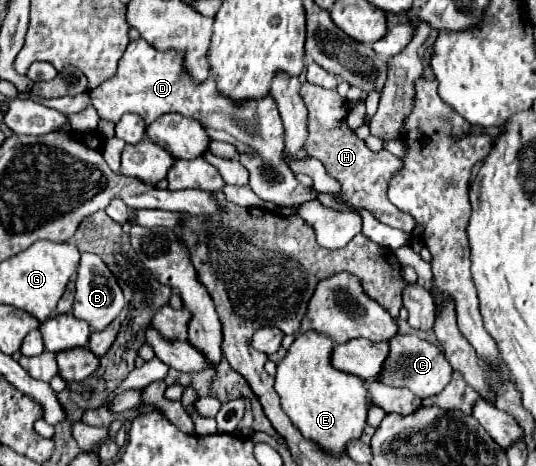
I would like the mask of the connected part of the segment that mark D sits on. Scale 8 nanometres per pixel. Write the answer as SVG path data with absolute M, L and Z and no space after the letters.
M141 38L129 42L113 78L93 88L89 96L103 120L117 122L123 114L131 112L139 114L145 124L151 124L161 114L179 112L183 116L205 122L215 130L229 132L239 142L251 148L251 154L239 154L237 160L249 170L249 186L261 200L273 202L275 206L283 208L317 198L317 192L313 188L297 182L293 170L283 160L281 116L277 112L277 106L273 104L273 98L269 96L269 100L261 100L261 104L253 104L253 108L229 108L229 104L225 104L225 100L221 100L217 92L213 92L211 76L203 84L193 84L189 76L185 76L185 70L181 68L181 56L177 56L177 52L157 52Z

